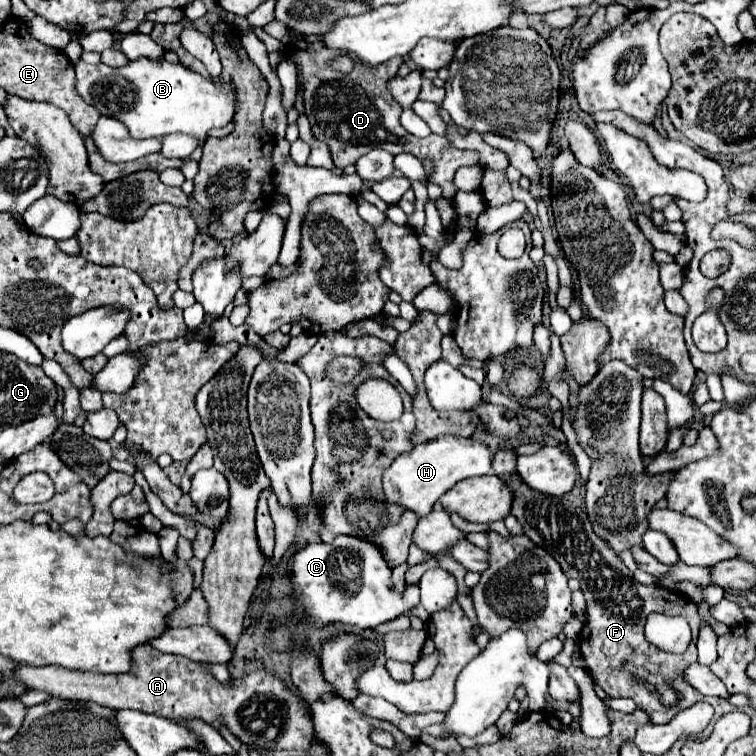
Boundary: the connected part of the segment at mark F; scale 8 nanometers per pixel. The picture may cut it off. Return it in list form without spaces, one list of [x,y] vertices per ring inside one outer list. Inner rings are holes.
[[[499,450],[493,458],[493,472],[505,480],[505,474],[511,474],[507,486],[513,490],[513,506],[511,514],[519,520],[523,526],[523,532],[541,548],[545,548],[563,568],[567,578],[577,578],[581,582],[581,590],[587,600],[587,622],[577,636],[579,650],[583,660],[587,662],[587,668],[591,670],[595,682],[613,698],[633,698],[637,708],[645,710],[651,718],[653,724],[667,724],[671,722],[681,708],[691,708],[695,702],[707,702],[715,708],[715,718],[713,722],[733,710],[739,710],[725,702],[723,698],[705,698],[701,692],[693,690],[685,682],[685,668],[697,660],[697,648],[695,648],[695,638],[699,632],[699,614],[697,606],[691,604],[691,600],[683,600],[681,594],[675,590],[663,588],[663,586],[645,586],[633,578],[633,572],[617,558],[617,554],[611,550],[611,546],[601,540],[593,524],[587,518],[587,512],[579,506],[575,506],[567,498],[555,498],[555,496],[545,496],[541,492],[529,490],[517,478],[515,470],[515,454],[513,450]],[[651,612],[663,612],[663,614],[673,614],[673,616],[685,616],[691,630],[693,630],[693,644],[685,650],[685,654],[675,656],[675,654],[665,654],[653,644],[649,644],[643,636],[643,626],[645,618]],[[643,680],[645,684],[651,686],[671,686],[679,702],[673,706],[665,706],[659,700],[659,694],[649,692],[645,686],[639,684]]]

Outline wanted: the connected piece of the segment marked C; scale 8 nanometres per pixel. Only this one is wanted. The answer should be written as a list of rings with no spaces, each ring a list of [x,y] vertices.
[[[351,536],[335,538],[333,544],[319,542],[305,546],[293,554],[293,564],[287,574],[293,582],[297,602],[303,608],[303,618],[317,628],[327,628],[331,622],[375,628],[419,604],[419,586],[407,586],[403,594],[393,594],[391,568],[377,546]]]

